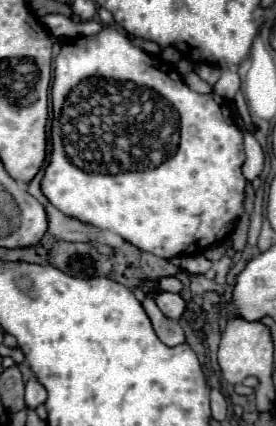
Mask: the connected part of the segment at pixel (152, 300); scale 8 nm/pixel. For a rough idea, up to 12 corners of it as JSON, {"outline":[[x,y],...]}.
{"outline":[[146,292],[142,306],[166,346],[186,340],[182,326],[156,306],[156,292]]}

